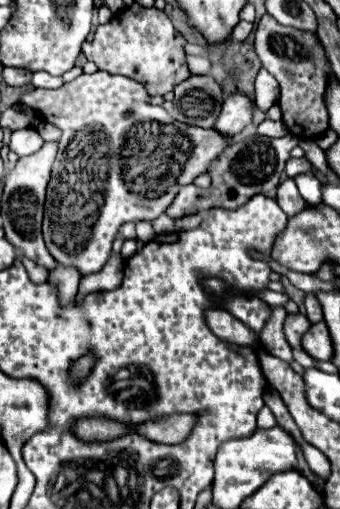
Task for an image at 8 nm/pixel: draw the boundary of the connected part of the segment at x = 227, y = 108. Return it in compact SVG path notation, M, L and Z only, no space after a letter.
M233 94L223 102L219 120L215 122L215 130L223 132L223 136L237 136L243 128L249 126L253 119L251 100L245 94Z

